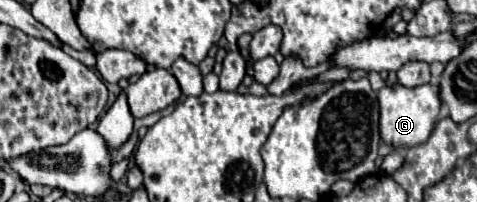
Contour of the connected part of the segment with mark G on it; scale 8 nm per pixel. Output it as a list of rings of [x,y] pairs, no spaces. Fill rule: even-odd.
[[[399,83],[393,87],[383,87],[379,91],[379,133],[381,141],[391,145],[393,149],[409,149],[415,145],[425,143],[429,139],[435,117],[439,113],[441,101],[437,99],[439,89],[435,85],[421,85],[421,87],[401,87]]]

